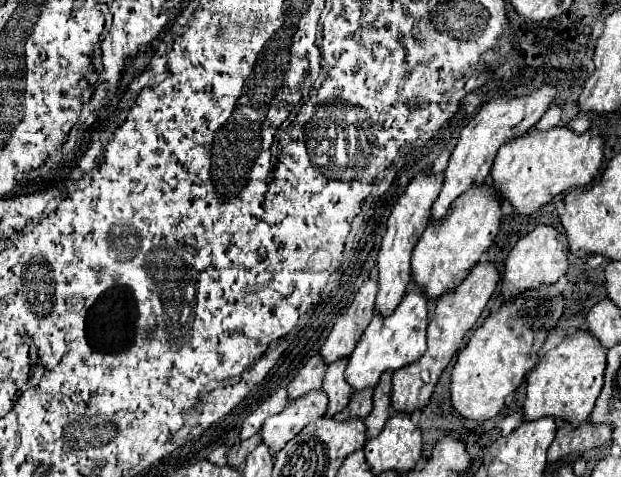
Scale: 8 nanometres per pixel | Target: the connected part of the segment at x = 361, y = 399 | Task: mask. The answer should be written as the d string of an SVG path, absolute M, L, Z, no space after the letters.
M361 389L351 395L349 405L343 411L339 411L333 419L345 421L351 417L367 417L371 413L371 407L373 407L373 389Z

